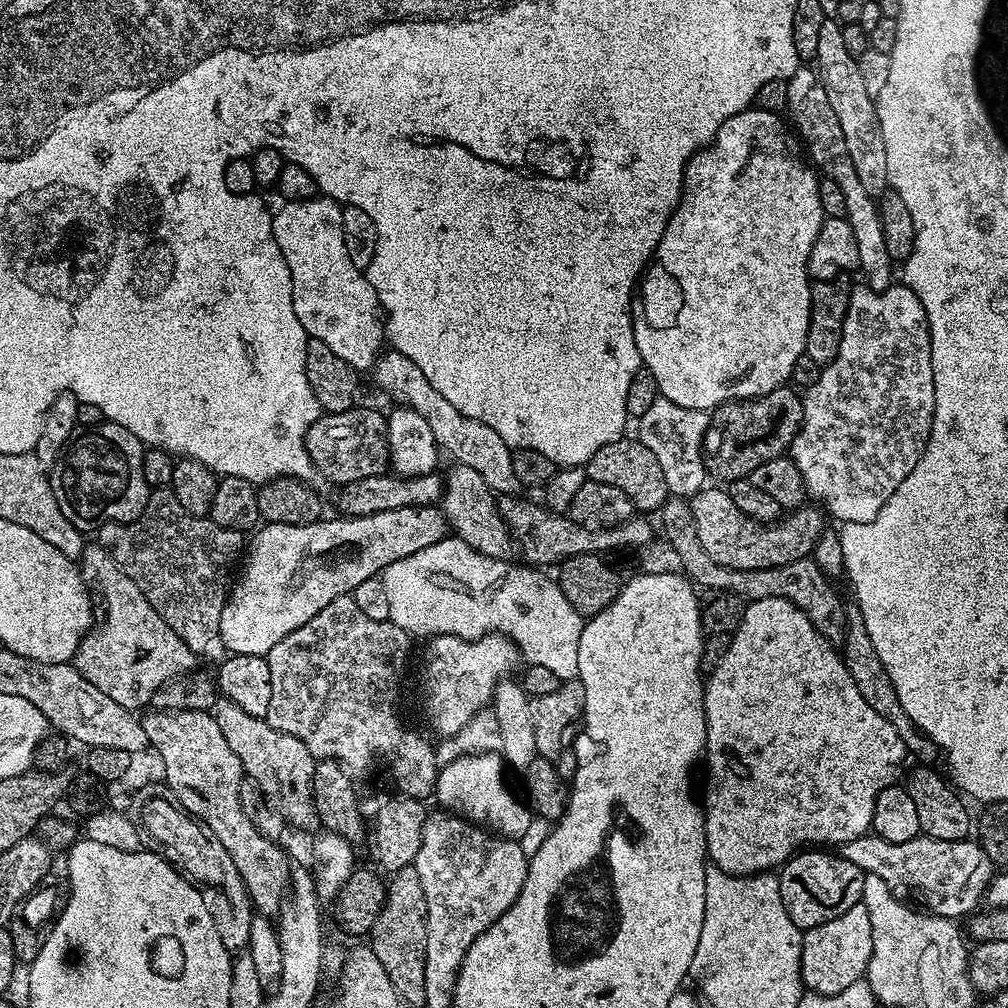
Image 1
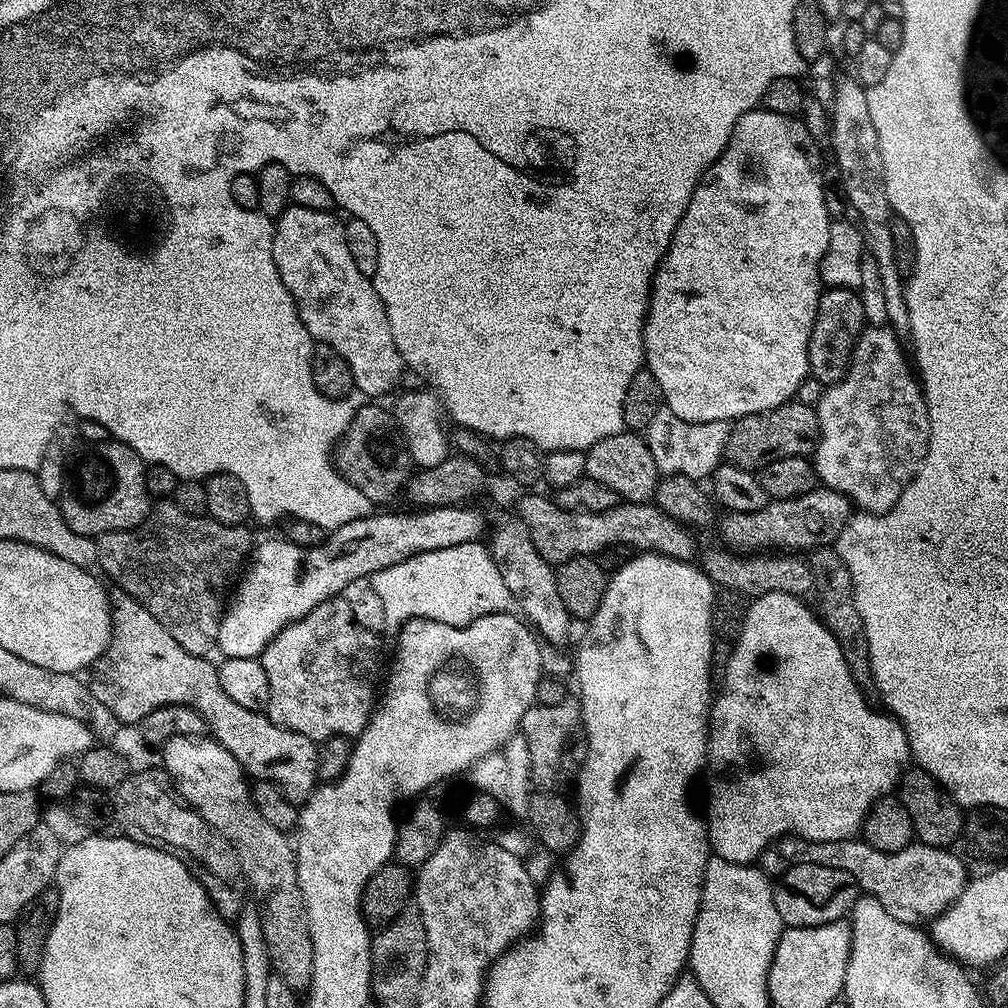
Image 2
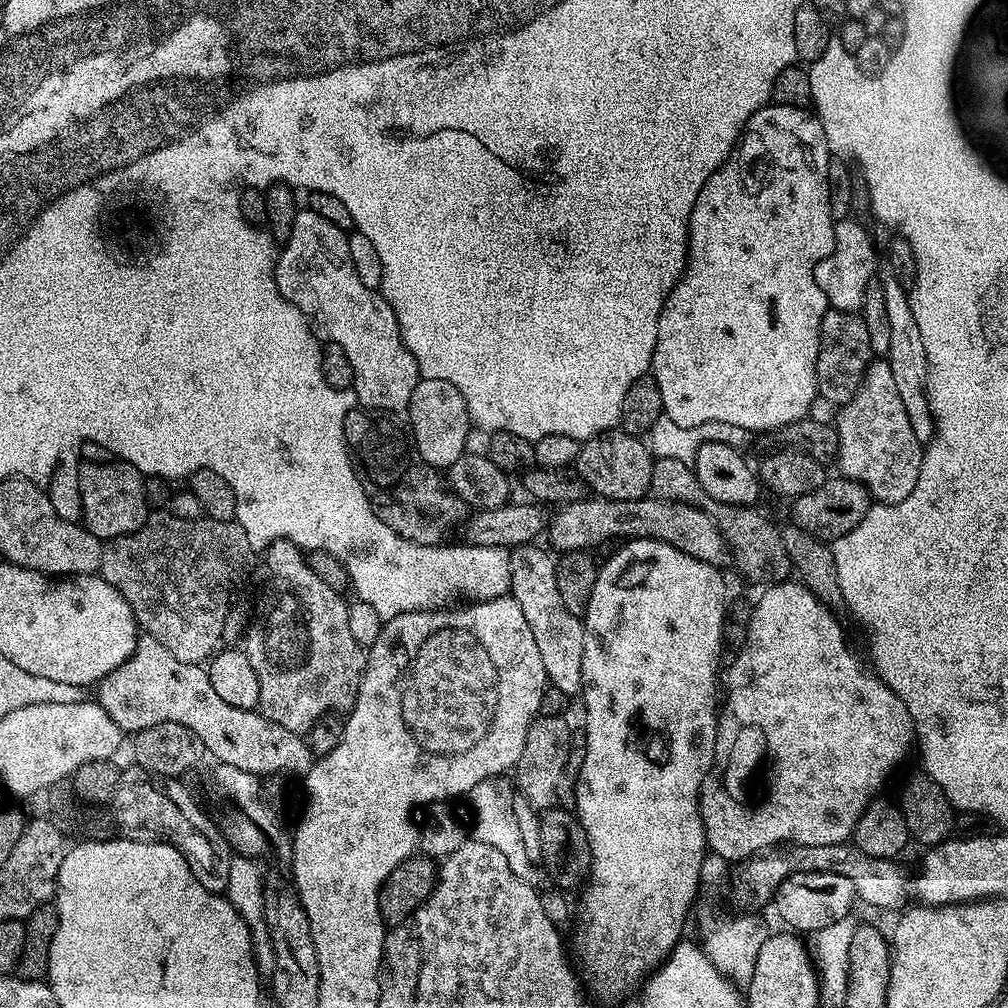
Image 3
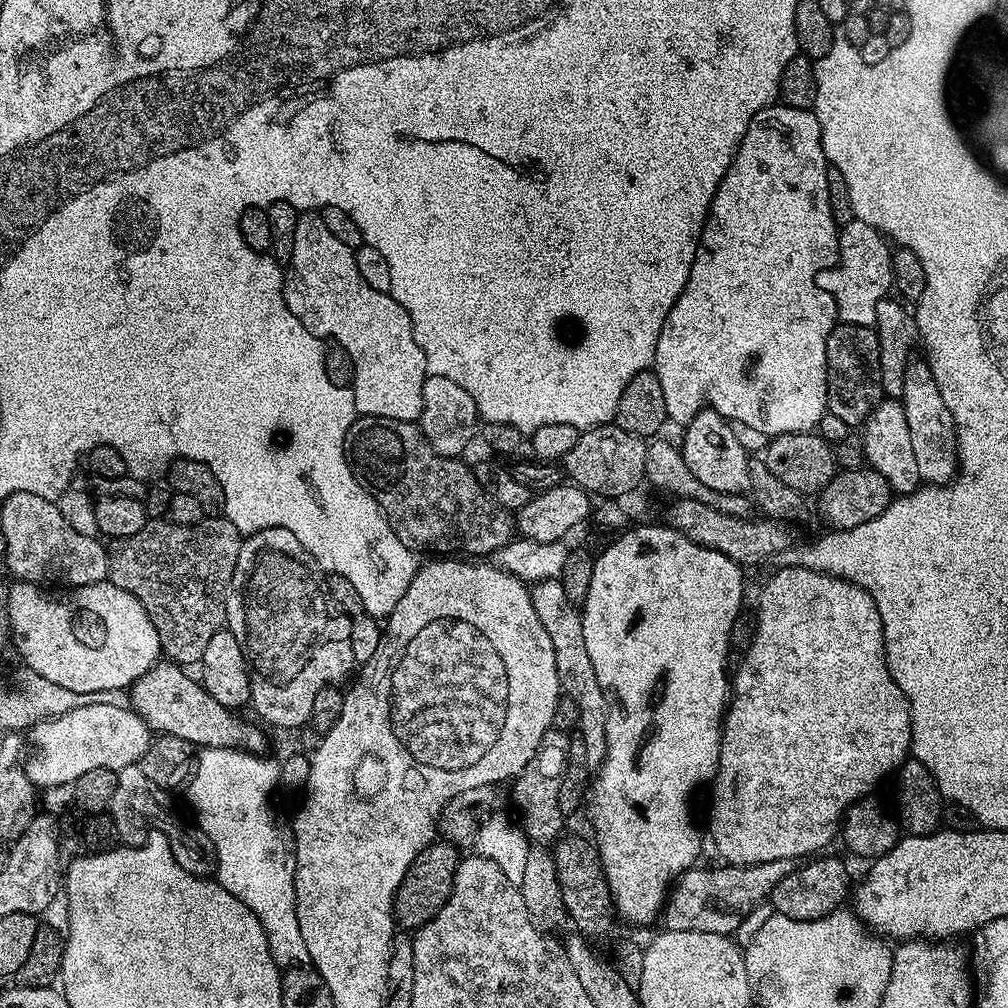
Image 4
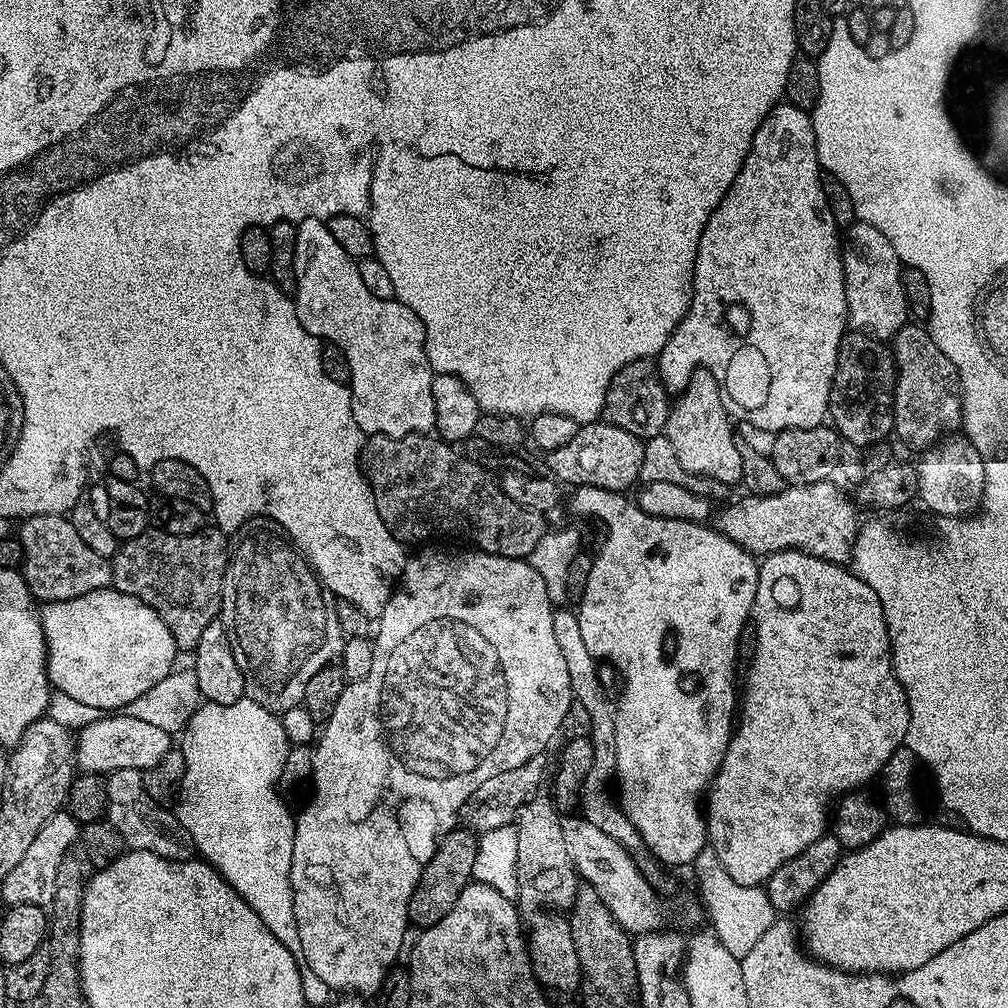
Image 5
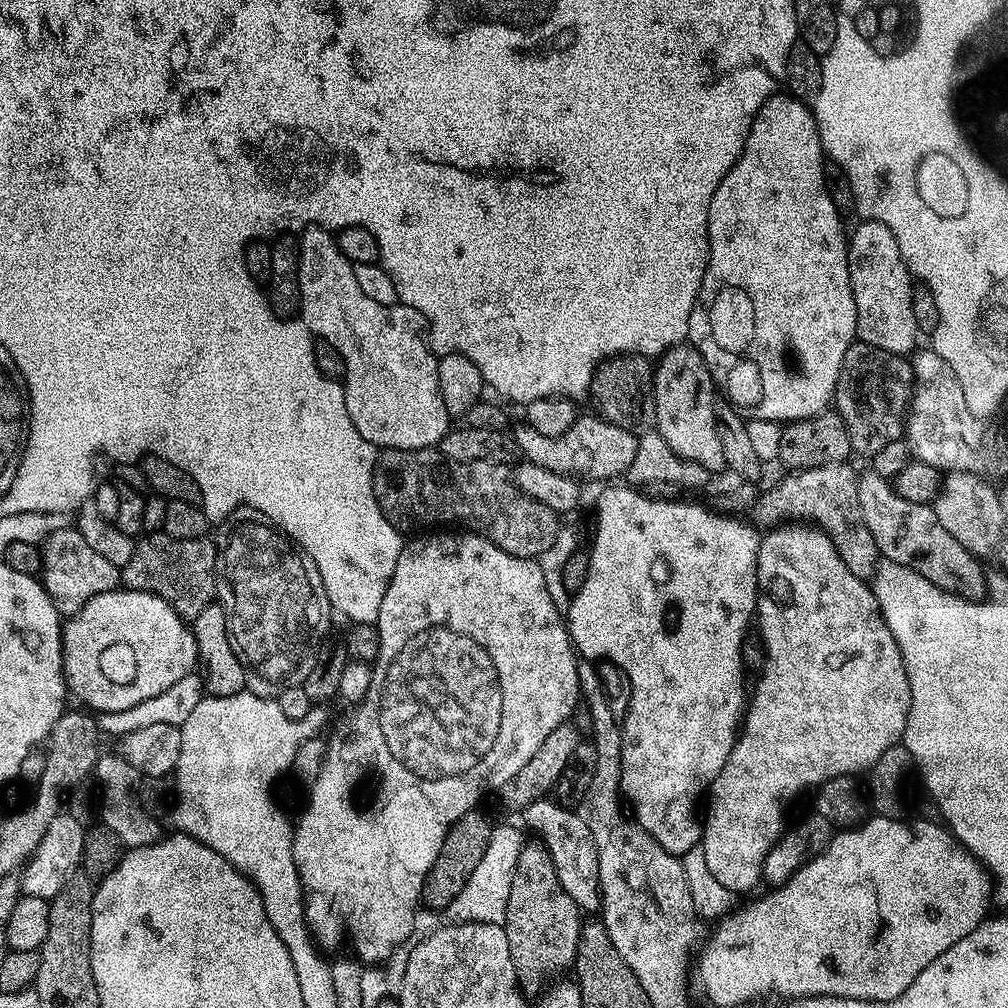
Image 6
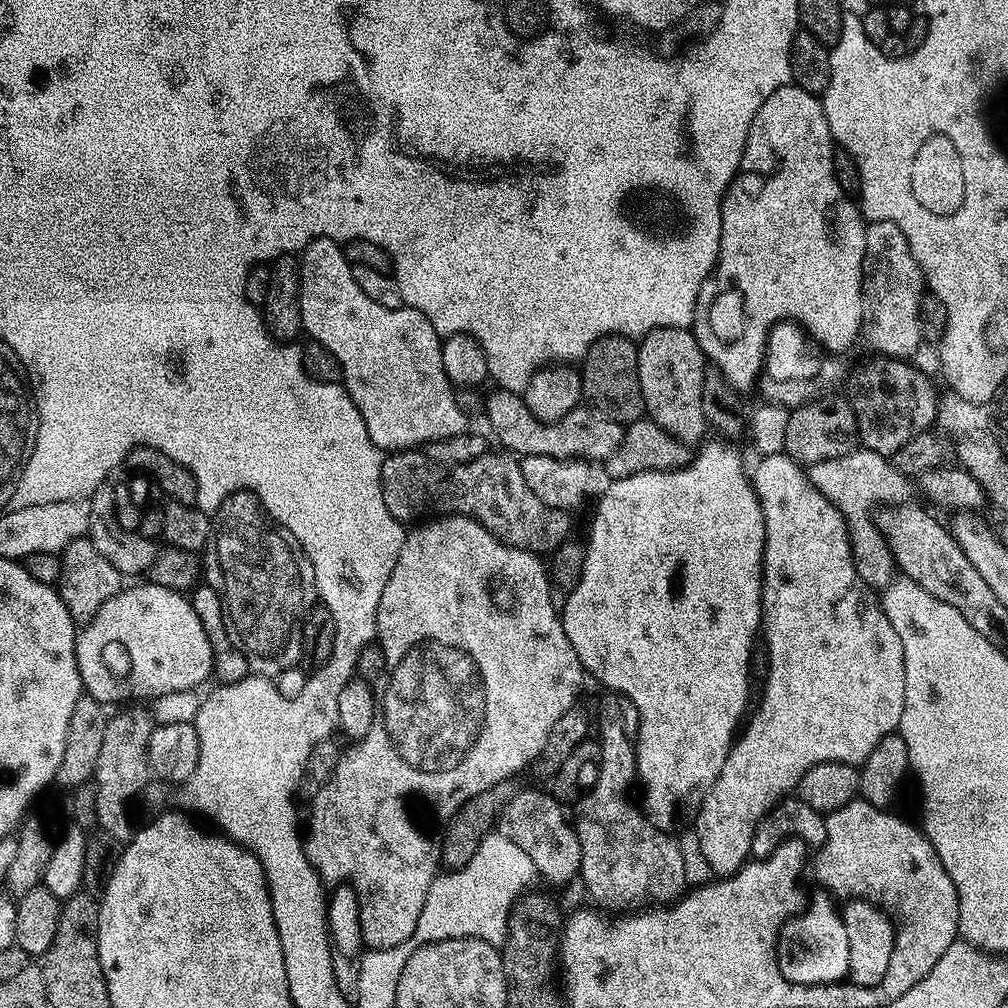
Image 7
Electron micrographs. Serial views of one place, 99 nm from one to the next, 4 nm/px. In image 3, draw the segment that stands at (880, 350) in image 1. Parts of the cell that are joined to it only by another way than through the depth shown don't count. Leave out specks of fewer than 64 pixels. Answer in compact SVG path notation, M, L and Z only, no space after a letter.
M876 358L869 364L859 390L839 409L834 419L838 434L838 454L835 463L840 464L839 475L866 486L873 501L897 504L918 486L918 474L922 470L924 448L914 438L906 406L898 398L894 387L894 374L890 374L887 359Z

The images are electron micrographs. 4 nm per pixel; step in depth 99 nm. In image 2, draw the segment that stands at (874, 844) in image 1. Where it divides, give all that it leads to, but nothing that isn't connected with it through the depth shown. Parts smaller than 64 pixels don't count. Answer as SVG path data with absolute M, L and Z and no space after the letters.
M781 836L760 857L759 867L776 878L795 864L830 866L846 870L853 876L861 893L878 898L886 911L894 914L898 922L919 925L920 920L931 922L941 916L962 894L970 879L970 872L948 848L935 848L929 844L913 842L897 852L874 850L863 838L818 842L801 836Z

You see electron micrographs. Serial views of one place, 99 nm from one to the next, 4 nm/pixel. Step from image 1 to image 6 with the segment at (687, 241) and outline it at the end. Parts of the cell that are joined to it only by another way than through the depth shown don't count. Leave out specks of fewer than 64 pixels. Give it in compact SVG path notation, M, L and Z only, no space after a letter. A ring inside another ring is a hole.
M773 94L768 97L768 101L763 104L758 110L758 114L754 118L754 122L750 126L748 131L748 137L744 143L744 149L742 154L737 158L736 165L729 170L726 174L726 178L722 178L722 182L718 186L718 190L714 190L714 198L710 202L710 218L708 219L708 265L706 266L706 274L702 278L702 286L698 290L698 298L694 302L694 310L690 314L690 322L688 323L687 339L690 341L692 347L697 348L704 356L705 362L711 366L717 373L724 372L724 388L722 384L722 392L725 392L727 399L731 401L733 405L745 417L753 420L769 420L772 423L779 424L781 426L787 426L795 424L798 420L810 420L814 416L819 416L825 410L824 407L833 403L836 394L836 383L838 382L838 374L842 370L842 358L846 358L846 350L857 339L856 334L856 307L854 306L854 294L852 293L852 287L850 286L850 270L848 269L848 236L846 235L846 228L844 232L844 224L842 221L842 214L834 206L834 202L830 198L830 194L826 190L826 182L824 181L824 166L826 163L826 157L824 154L824 147L820 141L820 135L818 134L818 126L816 125L816 118L813 109L809 107L805 101L796 99L791 94ZM788 352L792 352L792 356L796 359L796 365L791 368L788 365Z

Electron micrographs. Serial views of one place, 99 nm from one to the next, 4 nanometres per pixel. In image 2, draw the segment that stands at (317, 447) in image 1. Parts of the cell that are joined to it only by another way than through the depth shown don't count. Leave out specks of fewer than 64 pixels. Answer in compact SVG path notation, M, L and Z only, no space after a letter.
M368 402L365 408L361 407L351 424L348 425L343 436L336 442L334 449L334 463L336 471L341 476L350 481L354 486L358 486L358 490L362 490L362 494L366 494L366 498L370 498L370 502L374 506L392 506L396 500L396 495L405 491L406 485L414 475L414 465L408 447L403 439L398 435L398 429L394 423L394 416L391 411L388 412L384 408L379 408L379 403Z

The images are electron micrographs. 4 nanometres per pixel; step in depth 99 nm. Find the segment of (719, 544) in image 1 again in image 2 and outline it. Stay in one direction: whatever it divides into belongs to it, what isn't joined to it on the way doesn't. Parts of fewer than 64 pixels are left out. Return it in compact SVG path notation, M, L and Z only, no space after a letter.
M818 486L798 498L769 499L767 506L762 510L754 510L753 512L725 511L724 517L721 520L719 517L718 520L718 528L720 524L719 543L736 554L764 554L769 550L783 550L788 554L807 554L814 548L826 548L835 545L846 526L846 522L853 514L854 505L851 500L834 490Z

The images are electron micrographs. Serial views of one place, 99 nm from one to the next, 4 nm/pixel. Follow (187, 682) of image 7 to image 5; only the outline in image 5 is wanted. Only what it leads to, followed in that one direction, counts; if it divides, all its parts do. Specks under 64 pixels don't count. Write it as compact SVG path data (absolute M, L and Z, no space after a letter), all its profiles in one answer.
M99 588L82 598L50 602L39 609L48 651L48 683L75 701L103 710L123 710L134 698L146 694L177 667L178 649L166 622L146 602L115 588Z

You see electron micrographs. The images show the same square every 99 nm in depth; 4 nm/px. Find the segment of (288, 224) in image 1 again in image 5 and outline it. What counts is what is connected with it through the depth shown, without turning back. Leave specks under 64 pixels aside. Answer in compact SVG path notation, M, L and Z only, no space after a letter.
M303 218L296 224L296 245L294 246L294 274L296 290L294 303L302 326L321 341L329 340L340 347L339 355L348 363L354 422L358 422L365 437L370 436L419 436L428 434L436 427L434 410L433 370L426 358L424 327L401 300L395 298L374 298L362 283L360 265L353 260L338 241L330 234L327 223L318 218Z

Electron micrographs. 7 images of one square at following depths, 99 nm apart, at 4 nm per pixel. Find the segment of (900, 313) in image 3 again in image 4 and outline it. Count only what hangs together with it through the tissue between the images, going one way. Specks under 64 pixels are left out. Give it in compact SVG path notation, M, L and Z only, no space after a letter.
M909 359L902 378L902 394L898 397L906 414L906 427L910 430L910 447L918 465L918 474L925 485L951 484L958 471L956 451L956 423L954 414L942 402L942 394L932 377L927 359Z

